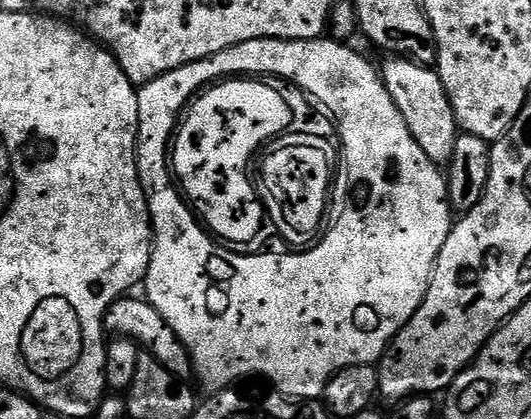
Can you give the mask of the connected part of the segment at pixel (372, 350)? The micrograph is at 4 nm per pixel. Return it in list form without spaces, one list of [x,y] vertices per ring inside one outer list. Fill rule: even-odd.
[[[257,39],[249,43],[234,45],[232,49],[221,51],[216,57],[206,57],[194,65],[183,65],[168,73],[161,74],[147,85],[138,90],[139,117],[171,117],[171,133],[167,133],[167,153],[163,153],[163,161],[167,161],[167,169],[139,169],[139,178],[143,184],[143,190],[147,192],[147,206],[151,212],[151,223],[155,227],[155,252],[151,256],[151,267],[145,278],[147,285],[146,300],[151,302],[153,308],[160,313],[173,327],[178,337],[183,340],[188,353],[191,355],[194,372],[207,385],[212,385],[215,391],[223,391],[234,386],[235,381],[242,377],[268,377],[278,392],[291,399],[319,399],[326,394],[327,384],[331,378],[336,377],[342,369],[354,369],[356,365],[375,365],[386,354],[390,344],[400,331],[413,319],[415,311],[421,307],[423,296],[427,294],[427,288],[431,286],[431,277],[435,274],[435,264],[439,262],[441,247],[445,247],[445,239],[449,239],[453,224],[453,210],[447,199],[447,179],[441,172],[440,166],[434,165],[417,147],[417,139],[409,131],[403,116],[397,111],[389,91],[385,87],[380,70],[375,69],[355,49],[350,49],[350,44],[339,39],[320,39],[318,41],[274,41],[273,39]],[[265,93],[271,93],[275,101],[265,99]]]

